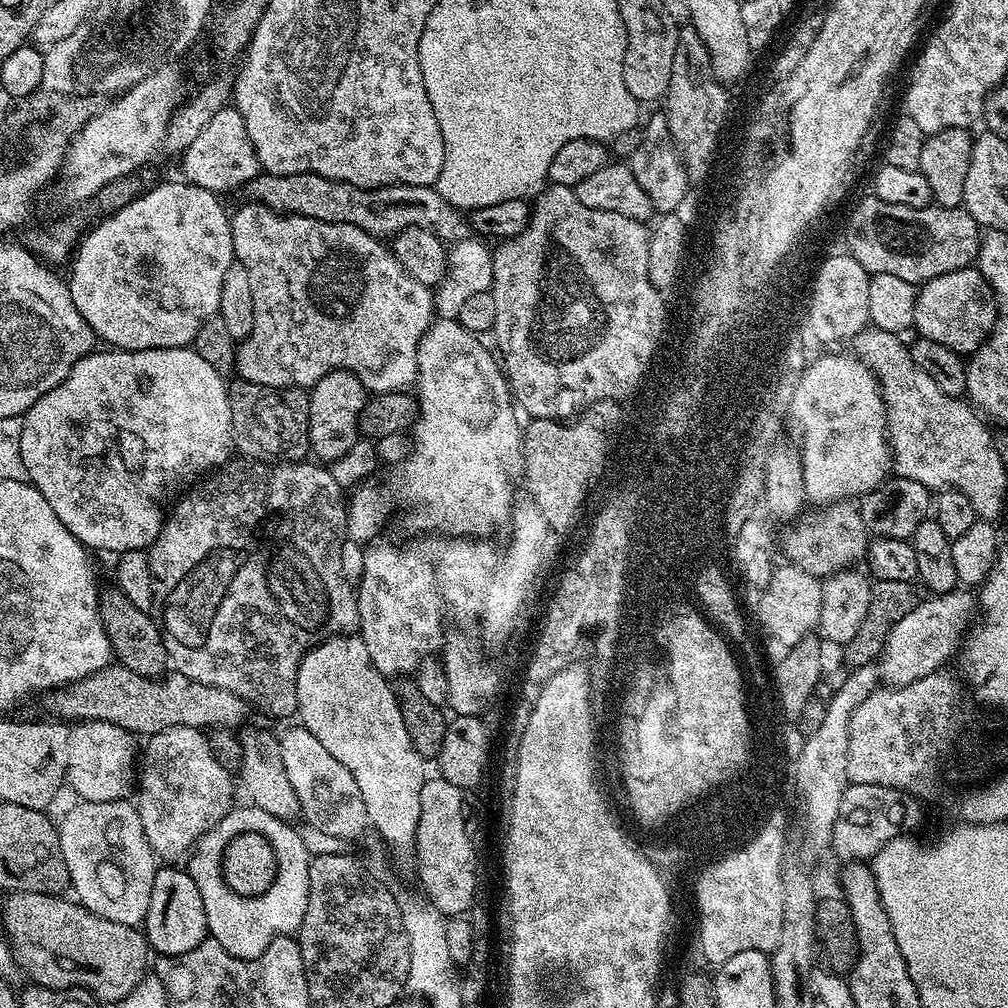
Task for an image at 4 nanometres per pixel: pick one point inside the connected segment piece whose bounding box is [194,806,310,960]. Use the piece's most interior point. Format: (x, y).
(258, 926)

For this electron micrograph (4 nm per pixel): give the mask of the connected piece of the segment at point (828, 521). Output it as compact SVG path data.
M812 514L809 522L799 529L797 533L785 527L782 532L784 536L784 557L787 563L798 566L806 574L817 578L827 578L833 572L851 569L853 566L865 559L870 533L865 528L862 518L858 514L852 514L844 520L844 524L834 517L828 516L825 520L818 520L818 516Z

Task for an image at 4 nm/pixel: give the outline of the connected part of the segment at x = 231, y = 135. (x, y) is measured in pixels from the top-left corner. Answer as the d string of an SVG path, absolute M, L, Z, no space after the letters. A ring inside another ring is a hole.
M227 106L218 111L178 161L181 172L179 175L187 183L217 194L223 193L223 188L230 192L239 184L247 185L262 172L242 114L234 106Z

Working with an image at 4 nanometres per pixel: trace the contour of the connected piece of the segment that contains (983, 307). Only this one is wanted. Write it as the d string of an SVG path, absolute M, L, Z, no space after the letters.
M969 266L962 270L954 270L950 274L938 274L938 278L928 280L919 285L914 306L914 328L923 339L933 340L942 346L946 346L951 352L971 354L977 352L984 344L984 339L992 333L992 327L996 325L996 296L992 288L986 282L980 269Z

